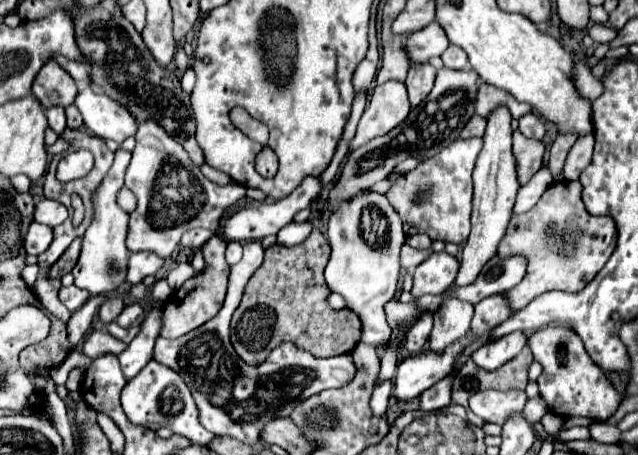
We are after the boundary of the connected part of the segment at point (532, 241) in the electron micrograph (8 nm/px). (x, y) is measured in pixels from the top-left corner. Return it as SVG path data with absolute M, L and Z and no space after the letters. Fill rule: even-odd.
M553 182L539 202L525 214L513 214L499 244L497 256L521 254L527 258L527 272L521 284L505 292L511 312L521 310L531 298L549 292L577 292L589 284L615 250L617 228L609 216L591 216L581 202L581 182Z

